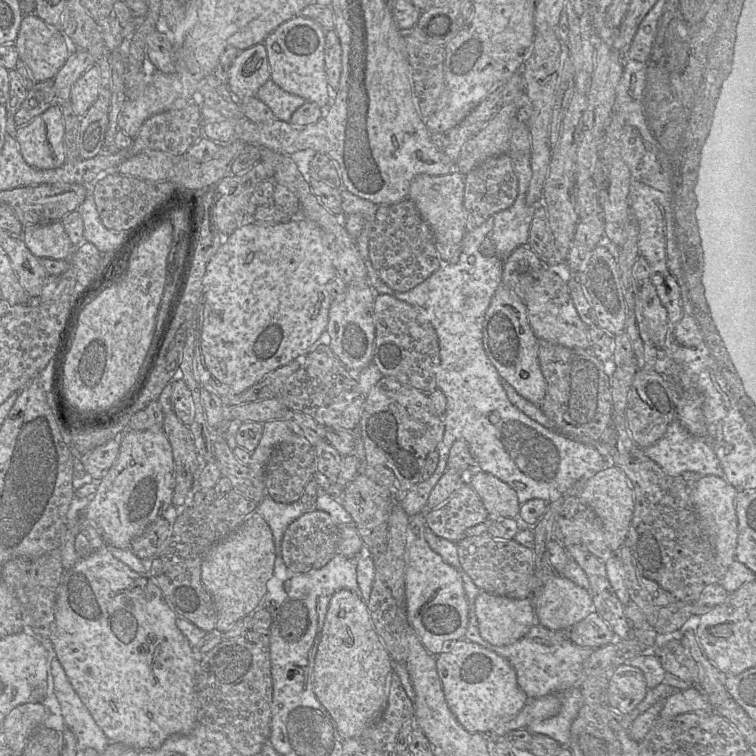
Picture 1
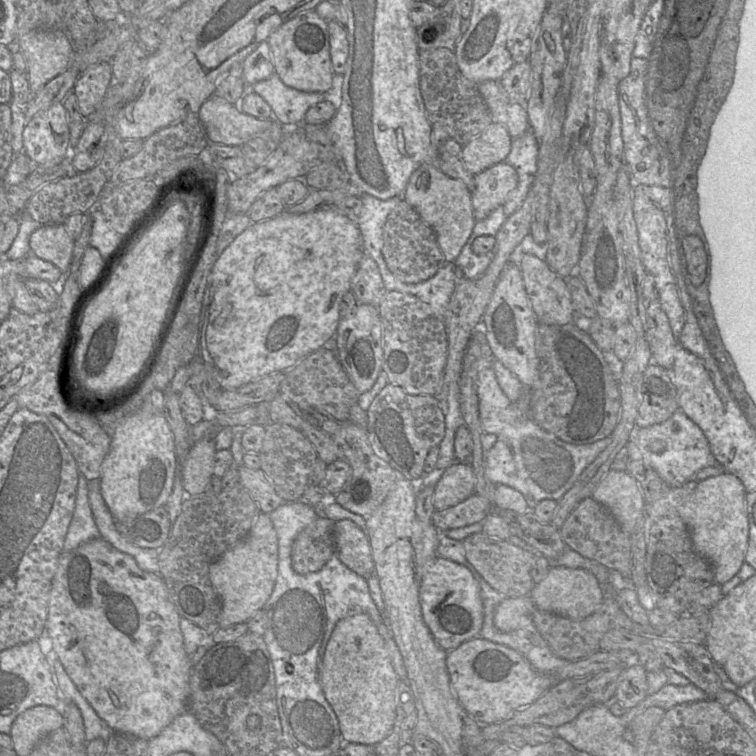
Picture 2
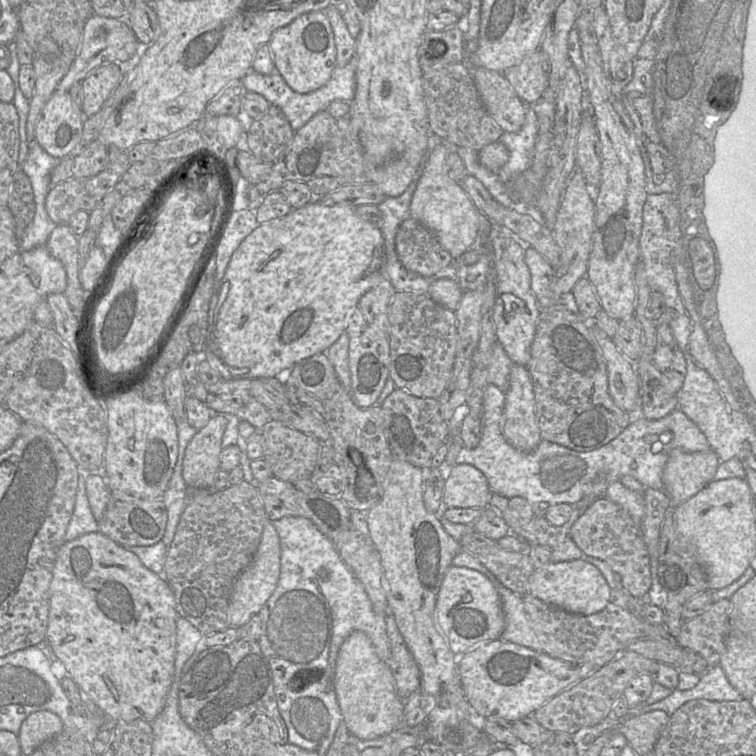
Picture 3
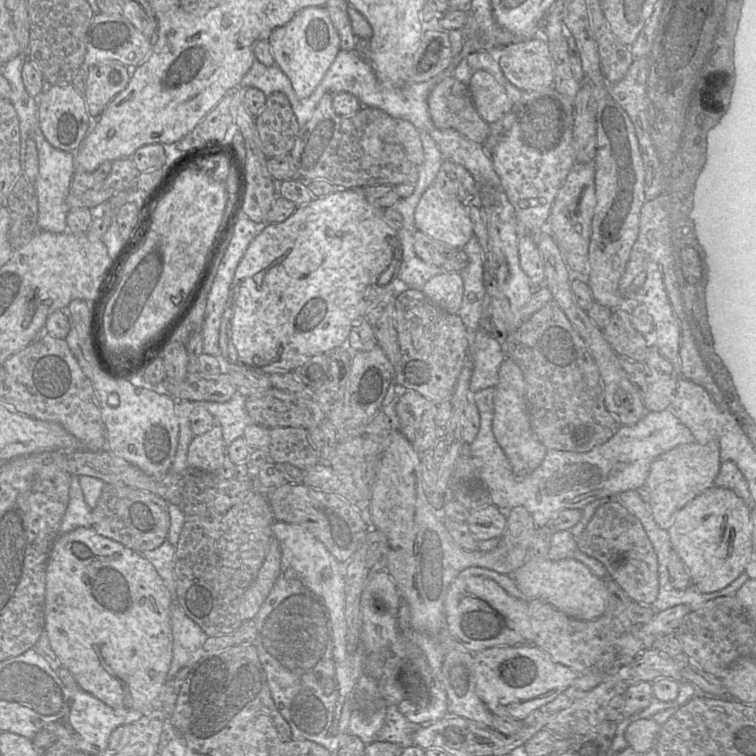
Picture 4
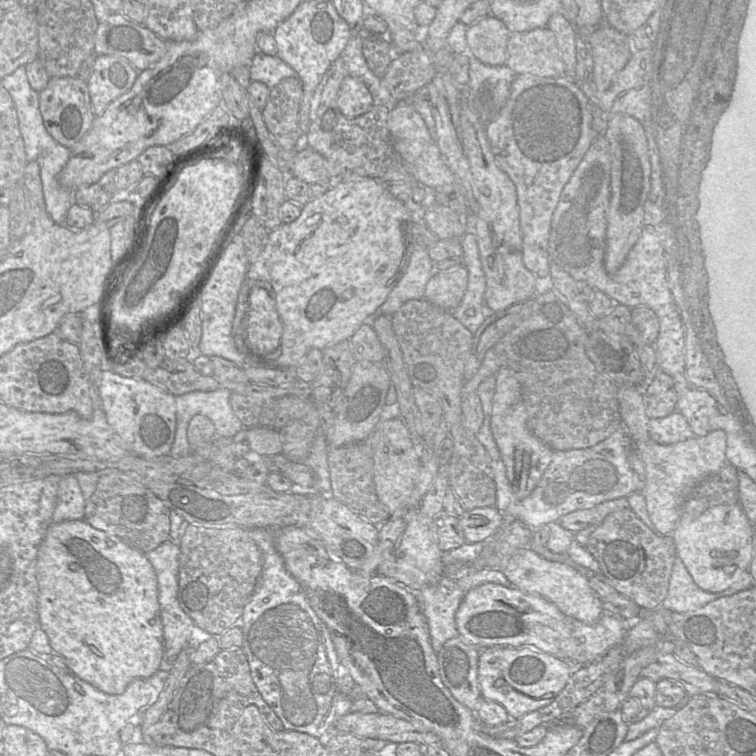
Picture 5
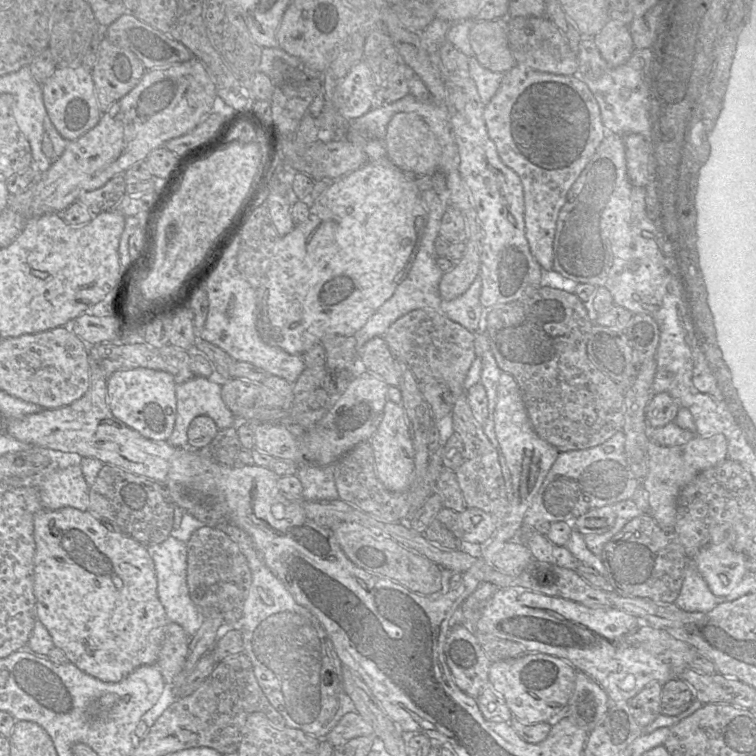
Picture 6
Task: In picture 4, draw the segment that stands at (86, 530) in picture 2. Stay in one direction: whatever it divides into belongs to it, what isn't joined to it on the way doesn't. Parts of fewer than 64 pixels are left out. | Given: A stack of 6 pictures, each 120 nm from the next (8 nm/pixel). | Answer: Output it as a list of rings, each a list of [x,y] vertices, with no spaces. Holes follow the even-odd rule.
[[[71,475],[69,501],[60,525],[60,534],[68,533],[76,528],[92,526],[92,509],[84,500],[78,476]]]

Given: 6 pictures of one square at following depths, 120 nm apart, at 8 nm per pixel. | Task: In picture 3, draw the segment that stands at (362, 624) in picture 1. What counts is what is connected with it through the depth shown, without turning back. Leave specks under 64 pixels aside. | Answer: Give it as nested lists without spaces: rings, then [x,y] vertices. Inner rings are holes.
[[[362,631],[352,632],[342,643],[336,660],[333,688],[342,721],[349,733],[361,740],[372,740],[389,734],[403,721],[403,703],[397,693],[389,664],[377,656],[369,637]]]

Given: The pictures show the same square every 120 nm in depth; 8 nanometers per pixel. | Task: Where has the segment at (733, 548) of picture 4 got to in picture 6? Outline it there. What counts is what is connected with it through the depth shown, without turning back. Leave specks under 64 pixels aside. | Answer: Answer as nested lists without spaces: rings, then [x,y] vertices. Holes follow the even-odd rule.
[[[710,544],[690,559],[715,596],[727,596],[748,574],[744,556],[727,545]]]

